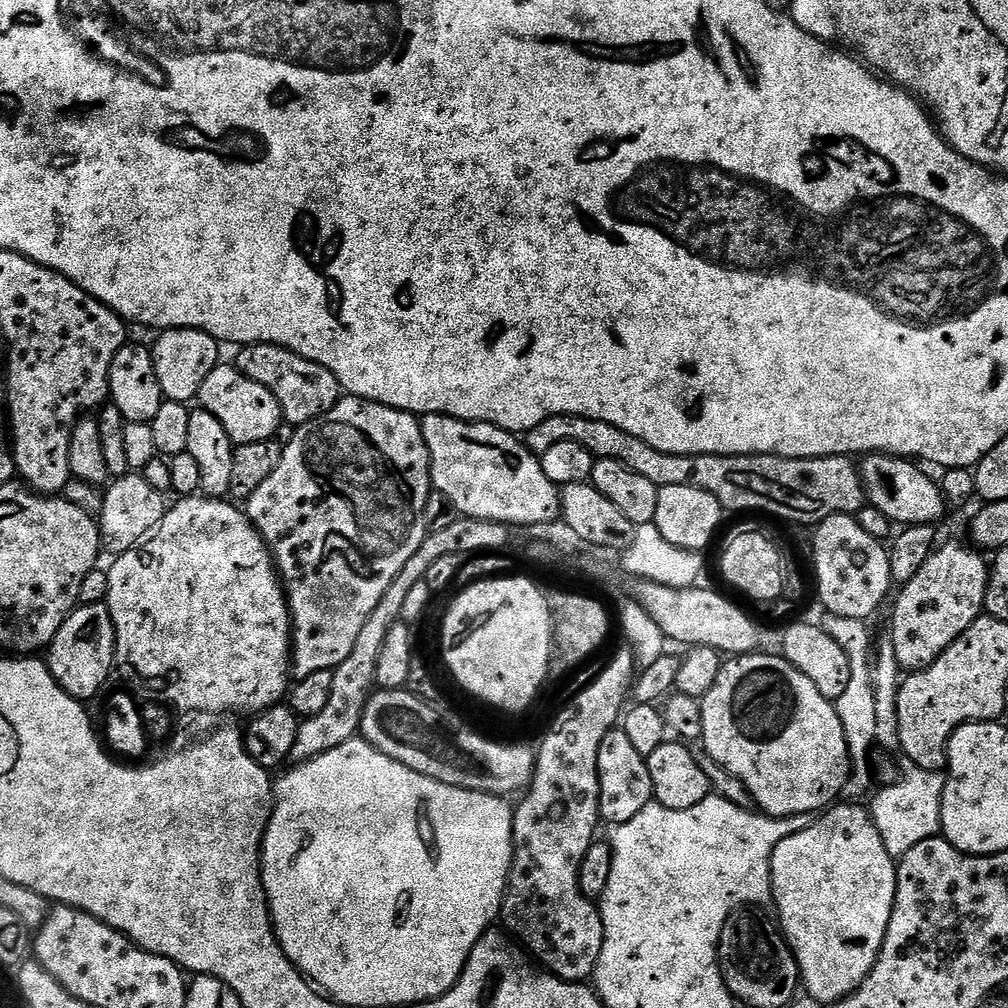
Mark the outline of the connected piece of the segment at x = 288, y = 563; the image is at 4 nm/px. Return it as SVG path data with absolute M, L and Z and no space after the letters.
M345 395L324 416L314 418L310 422L299 425L293 434L293 440L283 445L278 466L274 466L274 474L254 490L246 501L246 515L253 528L260 533L264 543L276 565L284 595L288 600L290 613L290 672L296 680L306 678L318 670L331 672L332 669L347 658L354 641L362 631L366 618L378 606L382 594L390 587L390 582L398 578L402 566L410 562L412 555L422 546L425 538L424 507L429 492L433 491L432 472L430 470L430 454L426 442L422 438L419 419L413 413L403 412L390 406L375 404L369 400L360 400L356 396Z

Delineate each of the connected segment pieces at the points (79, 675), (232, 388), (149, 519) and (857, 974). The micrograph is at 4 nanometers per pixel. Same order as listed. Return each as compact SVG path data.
M107 603L80 604L73 608L46 649L50 674L66 694L81 702L88 702L91 696L92 699L99 697L109 683L115 658L116 628L112 625Z
M217 366L210 370L206 382L202 382L198 397L199 407L214 414L214 418L222 422L222 430L226 430L233 445L273 439L276 428L282 423L278 398L274 398L274 394L270 394L266 386L258 386L258 382L243 376L235 366L224 367Z
M142 474L115 477L103 492L104 501L100 504L98 515L100 542L105 553L118 557L147 540L156 531L166 511L166 496L154 490L154 486L150 486Z
M860 802L844 803L848 804L837 803L835 806L829 807L819 818L813 819L810 826L801 828L800 831L790 834L790 838L778 842L778 846L772 852L772 894L770 900L771 903L776 903L776 912L780 915L780 920L778 919L779 931L788 941L788 947L791 948L792 955L796 958L796 964L800 967L800 983L803 991L808 991L818 1003L828 1004L828 1006L835 1005L837 1000L843 1000L851 992L856 991L857 986L870 974L870 970L876 964L878 954L882 950L882 942L886 938L886 930L892 917L892 903L896 897L897 861L886 850L886 846L882 846L882 834L878 834L878 826L874 826L871 811L865 805L863 808Z

